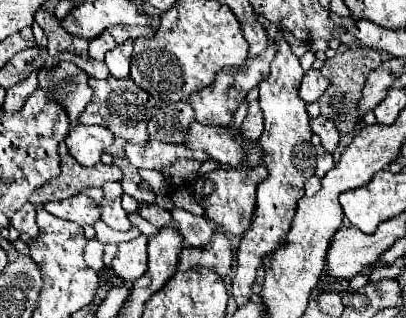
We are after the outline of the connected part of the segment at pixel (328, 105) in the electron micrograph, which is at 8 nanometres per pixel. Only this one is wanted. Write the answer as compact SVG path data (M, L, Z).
M345 47L341 51L337 49L337 55L333 59L327 59L325 65L321 67L321 73L331 81L325 95L319 99L321 115L331 119L335 123L335 127L339 129L339 133L345 135L345 137L341 137L339 147L347 147L347 143L351 141L351 137L347 137L347 135L353 131L359 131L359 127L363 125L363 119L357 113L357 101L361 99L361 89L363 89L367 75L379 65L381 65L381 53L377 49Z

